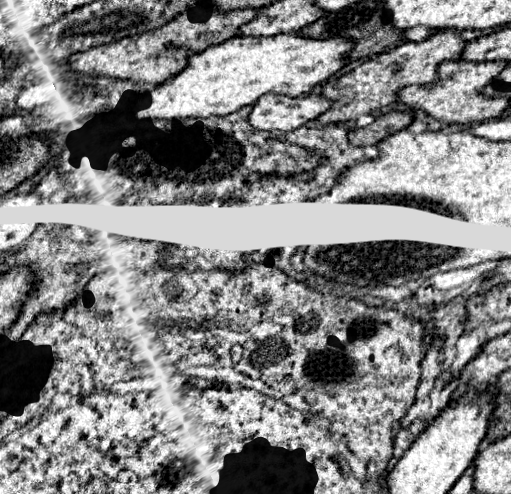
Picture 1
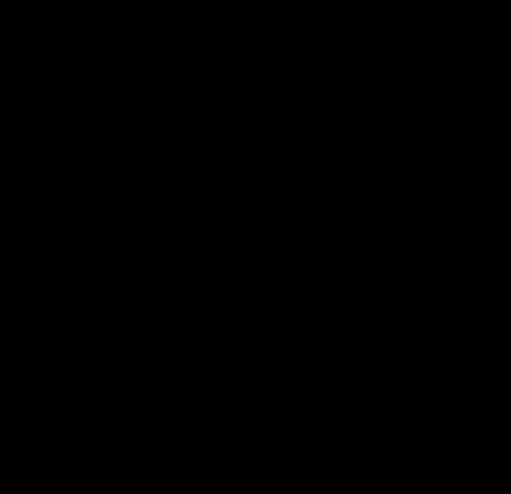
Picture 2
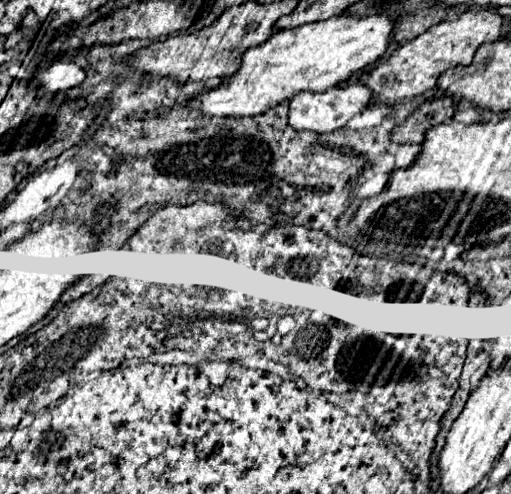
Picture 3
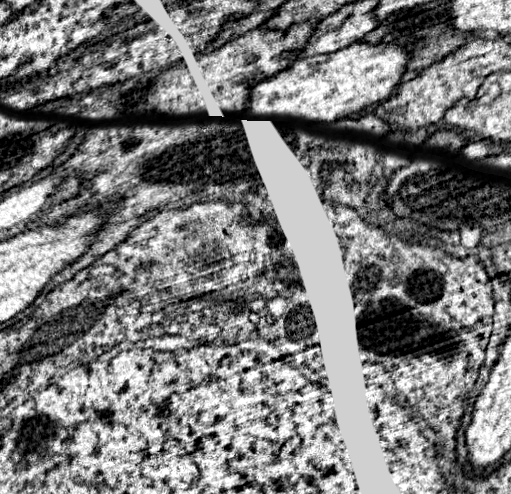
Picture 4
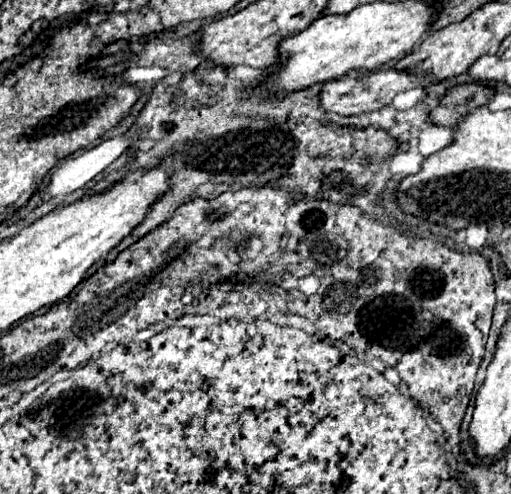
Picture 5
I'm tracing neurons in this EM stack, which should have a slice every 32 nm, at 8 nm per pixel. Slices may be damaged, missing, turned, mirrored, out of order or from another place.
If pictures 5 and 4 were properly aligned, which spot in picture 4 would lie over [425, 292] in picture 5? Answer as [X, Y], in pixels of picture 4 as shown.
[424, 296]

